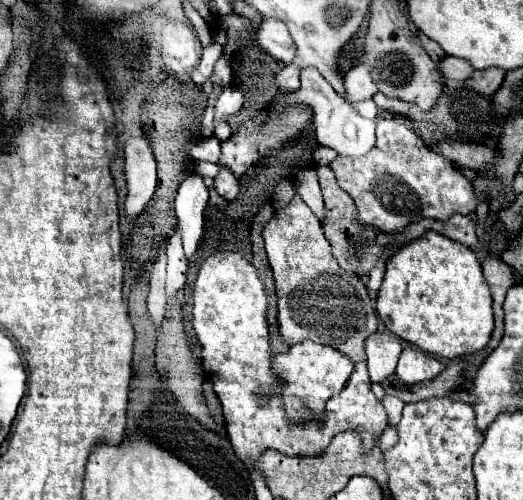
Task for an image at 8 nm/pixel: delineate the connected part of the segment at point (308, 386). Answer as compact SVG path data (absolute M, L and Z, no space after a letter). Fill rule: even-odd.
M305 340L291 346L285 354L277 354L271 362L271 368L277 378L287 384L283 388L285 418L293 424L307 424L319 420L325 410L325 402L343 390L353 372L353 362L331 346Z

